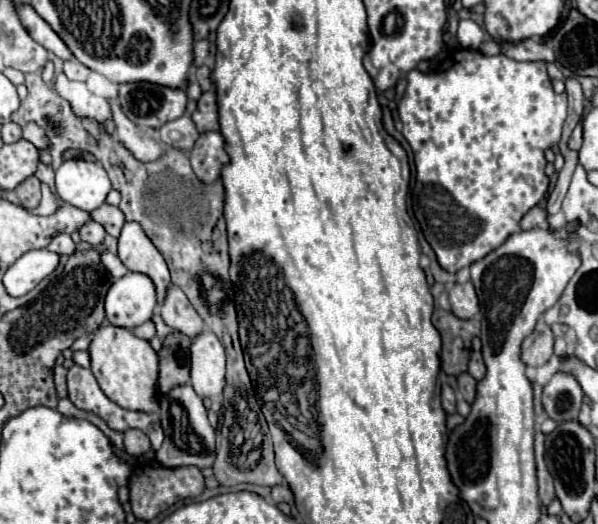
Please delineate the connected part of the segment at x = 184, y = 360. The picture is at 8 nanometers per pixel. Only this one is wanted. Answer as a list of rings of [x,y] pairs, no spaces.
[[[178,330],[164,338],[164,346],[158,352],[158,358],[160,358],[158,392],[160,392],[160,398],[170,388],[190,382],[190,344],[192,344],[192,340]]]

